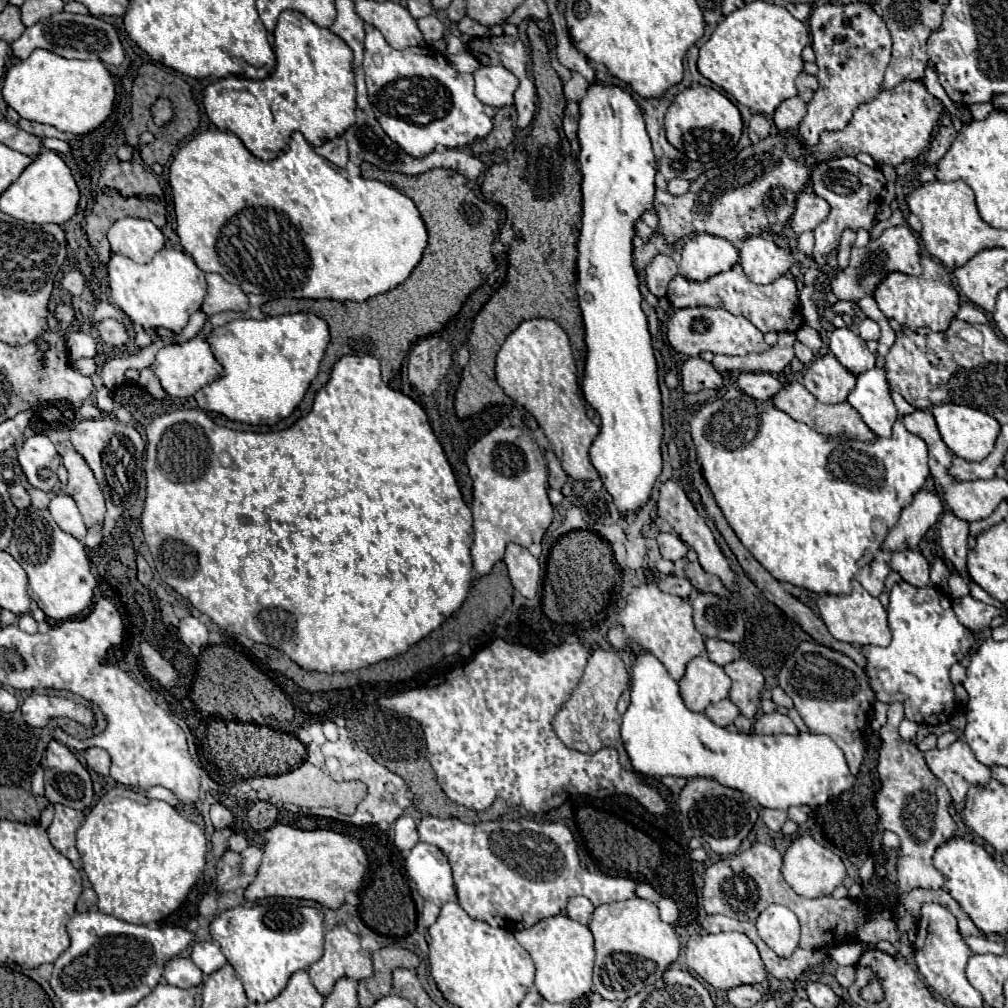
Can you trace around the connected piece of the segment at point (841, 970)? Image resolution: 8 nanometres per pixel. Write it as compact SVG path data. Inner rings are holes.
M838 967L836 969L836 979L838 979L840 985L852 985L854 979L856 979L854 967Z

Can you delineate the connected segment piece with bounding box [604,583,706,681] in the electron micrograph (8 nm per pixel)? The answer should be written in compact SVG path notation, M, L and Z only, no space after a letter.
M648 583L636 587L628 595L626 607L618 613L616 621L608 627L604 639L614 649L628 649L632 655L650 653L666 667L674 681L680 681L686 669L686 663L692 657L704 655L704 637L694 629L692 623L692 607L674 595L662 593L656 585Z

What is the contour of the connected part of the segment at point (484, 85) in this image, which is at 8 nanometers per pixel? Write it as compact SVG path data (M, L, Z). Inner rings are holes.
M482 65L474 73L476 97L490 107L504 107L514 103L514 91L518 89L518 77L506 67Z

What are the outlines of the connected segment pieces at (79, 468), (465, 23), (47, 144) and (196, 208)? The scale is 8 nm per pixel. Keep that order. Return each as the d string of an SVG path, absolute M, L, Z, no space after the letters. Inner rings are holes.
M68 447L64 453L64 467L68 469L68 483L64 491L76 501L84 517L84 525L94 527L102 523L106 515L104 495L86 461L74 449Z
M464 17L464 19L458 21L458 31L460 31L460 33L466 33L466 35L470 35L470 37L486 37L486 35L490 33L488 27L480 25L478 21L474 21L474 19L470 19L470 17Z
M42 137L43 146L46 149L50 149L55 152L61 152L65 153L70 151L70 145L69 143L59 140L59 139L51 139L51 138L45 138Z
M206 131L196 135L192 141L188 141L174 157L170 165L170 187L172 187L172 197L174 197L174 211L176 211L176 233L180 237L180 243L184 251L194 259L194 263L204 271L204 273L218 273L222 275L228 283L238 285L244 293L262 293L268 297L296 297L296 299L336 299L336 301L366 301L370 297L382 295L394 287L398 287L410 273L412 269L420 263L422 251L426 247L426 227L420 217L420 211L408 199L404 193L398 189L384 185L376 179L352 179L344 169L334 167L328 159L322 159L312 145L304 139L302 133L294 133L290 139L290 147L286 153L276 157L274 161L260 161L256 159L244 145L242 141L224 131Z

